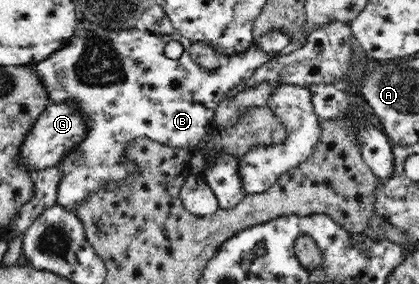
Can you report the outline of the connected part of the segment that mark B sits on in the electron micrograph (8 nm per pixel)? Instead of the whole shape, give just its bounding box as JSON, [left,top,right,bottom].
[34,21,278,211]

